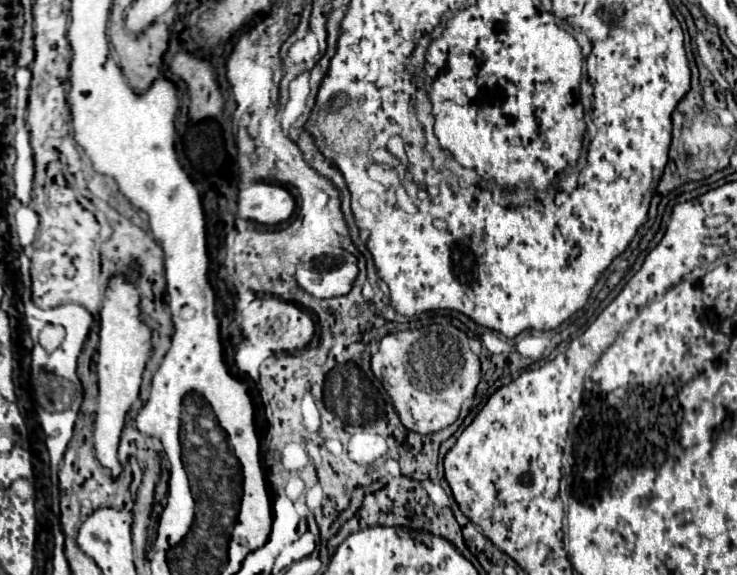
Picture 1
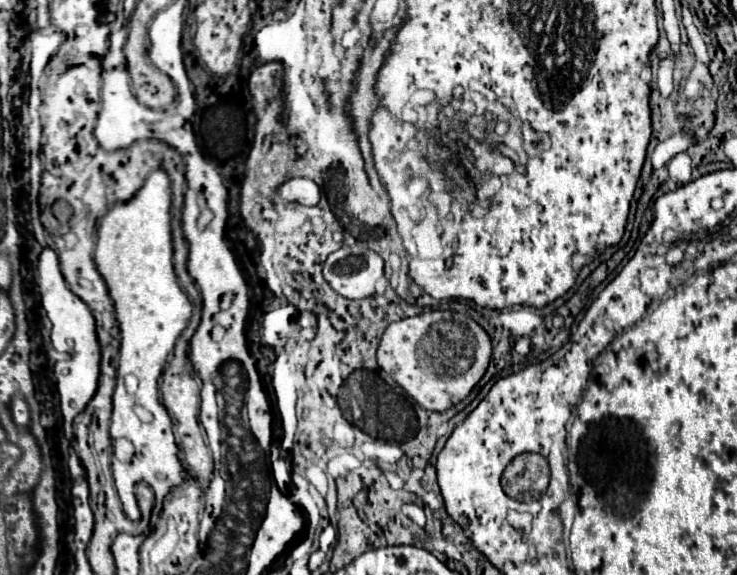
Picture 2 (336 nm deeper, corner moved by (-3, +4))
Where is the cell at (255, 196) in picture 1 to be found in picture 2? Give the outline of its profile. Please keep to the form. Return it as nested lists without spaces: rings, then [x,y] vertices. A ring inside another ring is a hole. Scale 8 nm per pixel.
[[[289,179],[279,187],[277,193],[287,201],[297,201],[309,207],[319,203],[319,187],[311,179]]]

